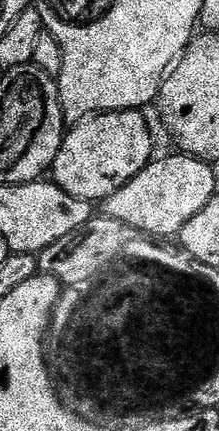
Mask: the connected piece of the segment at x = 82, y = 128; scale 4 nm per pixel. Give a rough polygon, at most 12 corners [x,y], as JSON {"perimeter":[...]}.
{"perimeter":[[140,109],[67,128],[51,178],[111,197],[154,158]]}

